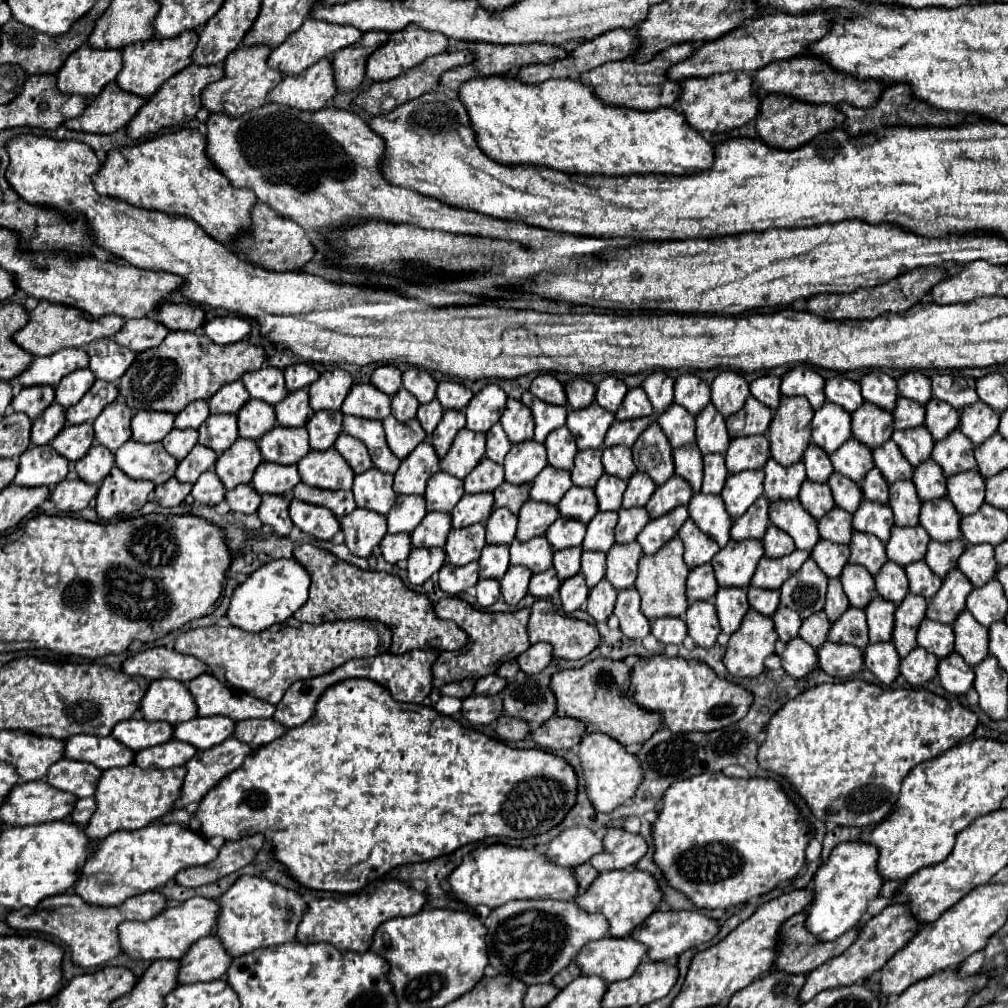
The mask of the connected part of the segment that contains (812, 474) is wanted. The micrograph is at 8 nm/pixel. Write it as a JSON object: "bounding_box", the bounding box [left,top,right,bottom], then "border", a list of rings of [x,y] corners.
{"bounding_box":[803,443,833,483],"border":[[[809,443],[807,451],[803,455],[803,463],[807,467],[807,479],[815,481],[815,483],[825,483],[829,479],[829,475],[833,473],[829,455],[815,443]]]}

